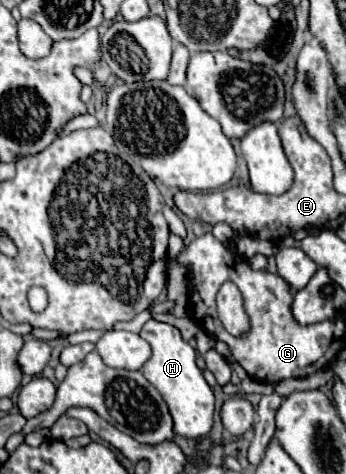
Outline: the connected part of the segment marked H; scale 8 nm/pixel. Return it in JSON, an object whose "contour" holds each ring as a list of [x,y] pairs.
{"contour":[[[156,319],[144,323],[140,337],[146,339],[152,347],[152,357],[142,367],[142,373],[166,401],[170,415],[174,419],[174,433],[188,439],[206,437],[212,429],[212,419],[214,419],[214,395],[202,371],[196,365],[194,347],[190,347],[190,343],[182,339],[180,331],[174,325]]]}

